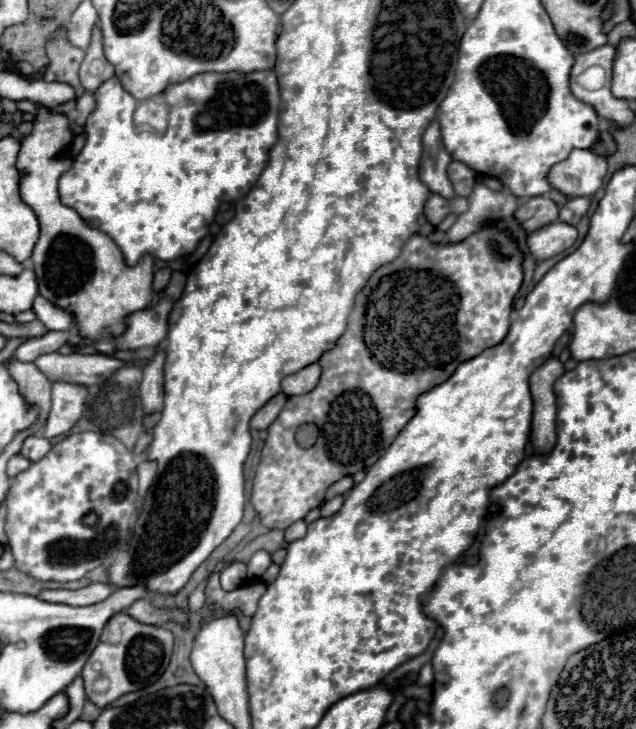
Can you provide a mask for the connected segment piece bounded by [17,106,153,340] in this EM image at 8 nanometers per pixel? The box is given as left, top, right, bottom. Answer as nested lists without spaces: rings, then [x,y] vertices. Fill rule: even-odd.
[[[37,106],[33,130],[21,140],[17,160],[21,198],[33,208],[41,226],[31,262],[39,280],[39,294],[55,306],[75,312],[77,330],[83,338],[119,336],[125,330],[125,318],[135,310],[147,308],[151,302],[153,256],[141,256],[135,266],[125,264],[123,252],[105,232],[89,228],[73,208],[61,204],[57,182],[67,166],[73,164],[73,158],[67,154],[73,136],[65,114]]]

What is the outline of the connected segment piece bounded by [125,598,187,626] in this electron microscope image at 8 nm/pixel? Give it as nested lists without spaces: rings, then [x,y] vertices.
[[[147,598],[135,600],[125,612],[127,612],[129,616],[133,616],[137,622],[155,624],[155,626],[159,626],[159,624],[163,624],[163,622],[167,622],[167,620],[177,620],[177,622],[185,622],[185,620],[187,620],[187,614],[185,614],[183,610],[173,610],[173,612],[155,610]]]

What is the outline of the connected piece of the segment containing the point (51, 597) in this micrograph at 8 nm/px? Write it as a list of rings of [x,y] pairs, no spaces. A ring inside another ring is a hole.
[[[91,584],[81,590],[43,590],[37,594],[37,598],[45,602],[59,602],[59,604],[71,604],[71,606],[89,606],[105,600],[113,592],[113,586],[109,584]]]

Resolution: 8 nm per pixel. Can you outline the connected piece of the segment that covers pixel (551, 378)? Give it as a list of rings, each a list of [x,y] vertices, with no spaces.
[[[551,356],[529,378],[531,396],[535,402],[531,430],[531,444],[535,454],[549,454],[557,444],[557,404],[553,384],[563,372],[563,364]]]

